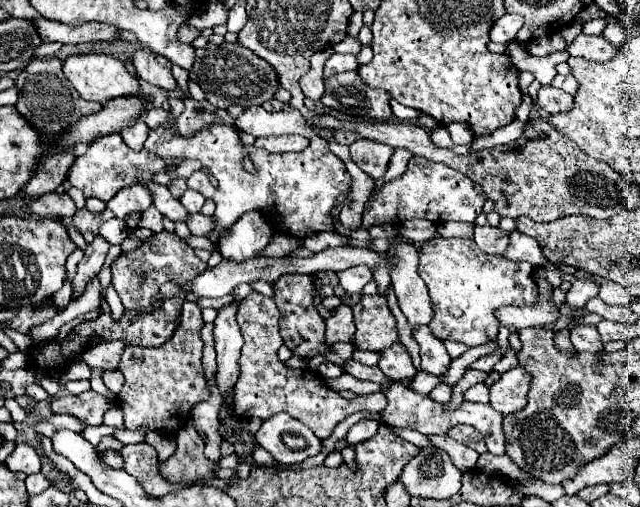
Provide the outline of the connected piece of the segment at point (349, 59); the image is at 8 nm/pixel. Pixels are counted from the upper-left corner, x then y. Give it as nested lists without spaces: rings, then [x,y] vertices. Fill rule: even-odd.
[[[333,54],[327,62],[325,62],[325,72],[323,78],[329,78],[333,74],[339,72],[349,72],[349,70],[359,70],[359,60],[353,54]]]

